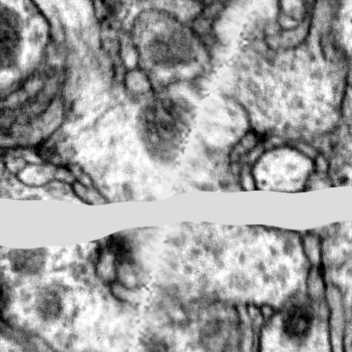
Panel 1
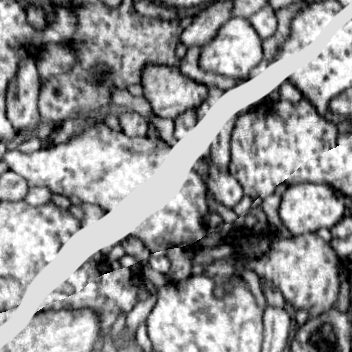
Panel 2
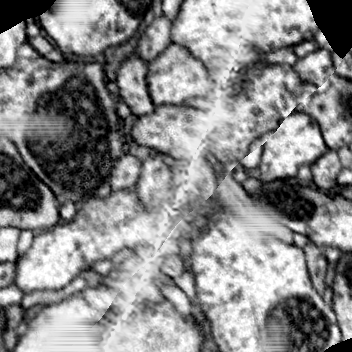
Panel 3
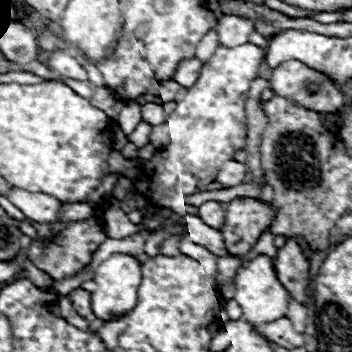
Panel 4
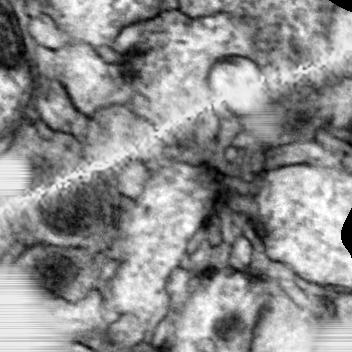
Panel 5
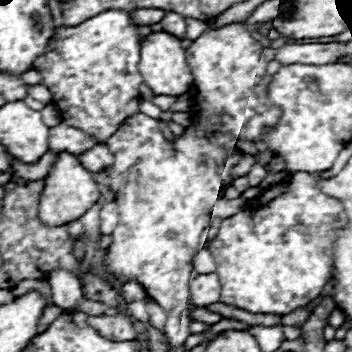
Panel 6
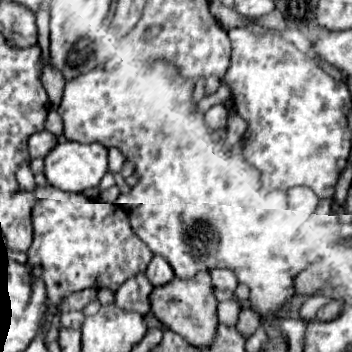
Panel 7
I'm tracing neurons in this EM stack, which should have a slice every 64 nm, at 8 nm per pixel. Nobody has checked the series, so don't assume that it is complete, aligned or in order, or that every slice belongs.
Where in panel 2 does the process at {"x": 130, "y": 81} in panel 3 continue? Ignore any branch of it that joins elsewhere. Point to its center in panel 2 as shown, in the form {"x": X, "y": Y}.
{"x": 202, "y": 31}

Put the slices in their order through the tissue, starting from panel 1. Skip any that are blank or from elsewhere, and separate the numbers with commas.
1, 7, 6, 2, 4, 5, 3

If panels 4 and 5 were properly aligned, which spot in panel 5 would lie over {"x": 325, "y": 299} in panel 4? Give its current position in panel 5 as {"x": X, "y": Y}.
{"x": 14, "y": 69}

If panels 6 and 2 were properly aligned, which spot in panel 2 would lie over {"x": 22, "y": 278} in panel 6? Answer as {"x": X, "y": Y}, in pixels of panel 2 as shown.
{"x": 85, "y": 20}

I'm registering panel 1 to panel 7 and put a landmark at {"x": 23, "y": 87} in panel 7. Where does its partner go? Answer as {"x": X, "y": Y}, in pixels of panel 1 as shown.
{"x": 349, "y": 289}

